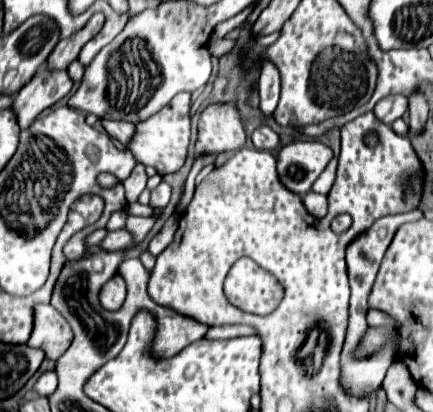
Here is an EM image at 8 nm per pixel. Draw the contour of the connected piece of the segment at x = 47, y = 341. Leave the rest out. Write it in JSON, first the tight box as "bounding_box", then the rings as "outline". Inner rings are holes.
{"bounding_box":[36,305,72,361],"outline":[[[36,305],[36,317],[38,317],[38,347],[36,349],[42,349],[46,359],[56,361],[60,353],[64,353],[72,343],[70,325],[52,305],[48,305],[48,315],[40,315],[40,305]]]}

